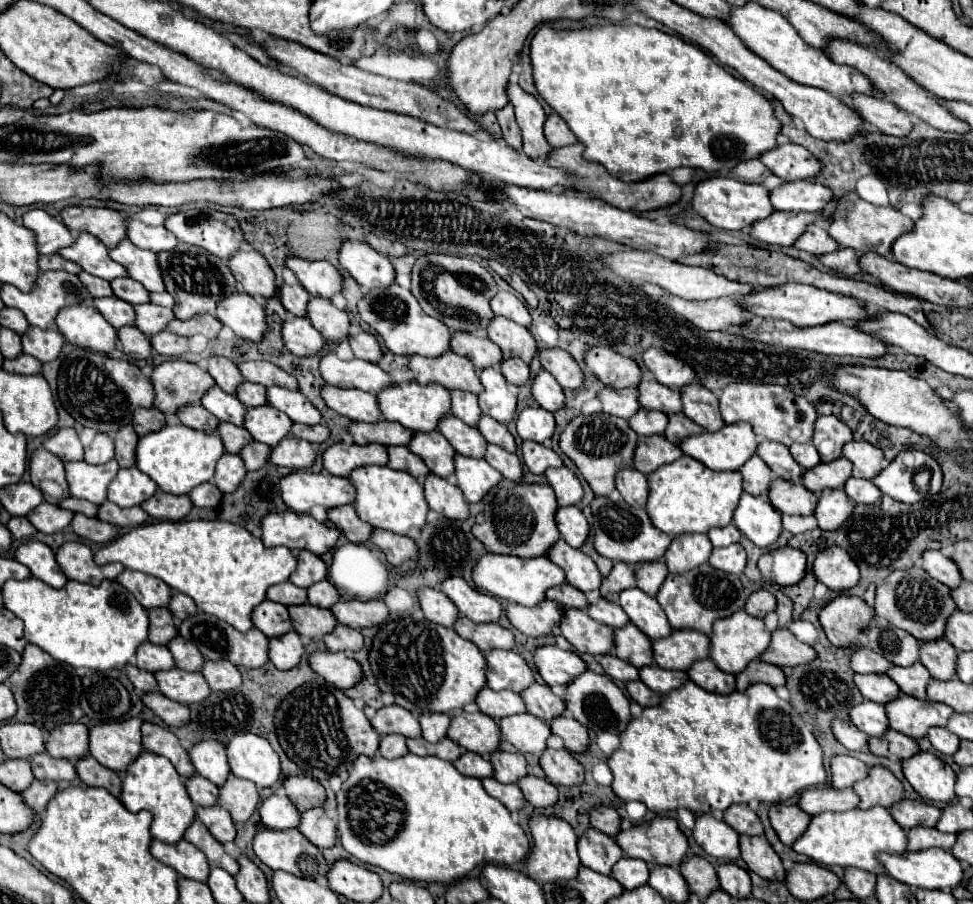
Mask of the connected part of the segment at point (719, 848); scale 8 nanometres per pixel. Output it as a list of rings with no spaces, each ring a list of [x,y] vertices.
[[[713,815],[697,817],[693,837],[711,857],[727,861],[735,861],[741,857],[739,835],[725,821],[715,819]]]

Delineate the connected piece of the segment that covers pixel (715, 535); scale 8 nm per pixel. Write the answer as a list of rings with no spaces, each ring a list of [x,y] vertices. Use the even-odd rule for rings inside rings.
[[[731,523],[731,525],[721,527],[721,529],[711,529],[709,539],[713,541],[715,547],[729,547],[729,545],[741,541],[741,531]]]

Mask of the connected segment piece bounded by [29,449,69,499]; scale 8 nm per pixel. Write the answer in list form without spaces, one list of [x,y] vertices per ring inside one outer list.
[[[37,449],[31,455],[29,461],[29,473],[31,473],[31,483],[35,487],[41,485],[41,481],[55,481],[63,487],[63,499],[69,497],[69,485],[67,485],[67,477],[65,477],[65,463],[59,457],[53,457],[49,451],[45,449]]]

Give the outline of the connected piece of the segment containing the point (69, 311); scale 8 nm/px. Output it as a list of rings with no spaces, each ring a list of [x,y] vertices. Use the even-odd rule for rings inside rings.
[[[85,305],[61,309],[57,315],[57,327],[69,343],[103,355],[111,355],[119,339],[117,331],[105,321],[105,317],[97,313],[97,309]]]

